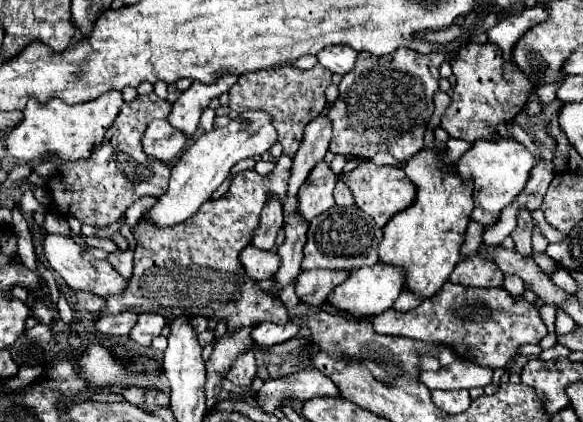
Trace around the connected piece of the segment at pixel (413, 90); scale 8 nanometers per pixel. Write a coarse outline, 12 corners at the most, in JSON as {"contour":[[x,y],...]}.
{"contour":[[360,52],[330,150],[414,156],[446,54]]}

